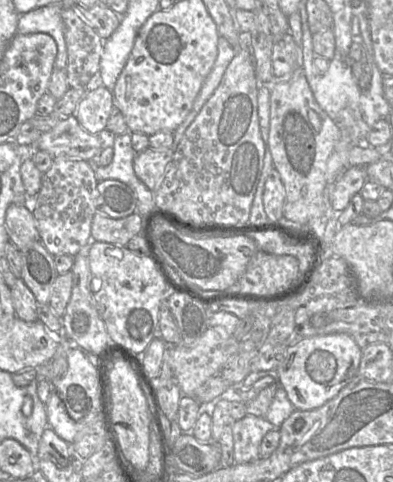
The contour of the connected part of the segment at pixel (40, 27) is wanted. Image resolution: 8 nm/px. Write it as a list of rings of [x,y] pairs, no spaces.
[[[55,4],[36,8],[28,13],[20,14],[17,34],[49,34],[57,45],[57,56],[54,68],[65,70],[67,68],[68,54],[61,10],[62,4]]]

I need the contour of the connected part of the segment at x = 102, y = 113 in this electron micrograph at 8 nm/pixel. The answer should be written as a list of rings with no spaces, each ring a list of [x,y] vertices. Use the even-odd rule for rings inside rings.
[[[101,85],[86,91],[72,115],[91,135],[104,134],[108,133],[105,128],[113,106],[112,92]]]

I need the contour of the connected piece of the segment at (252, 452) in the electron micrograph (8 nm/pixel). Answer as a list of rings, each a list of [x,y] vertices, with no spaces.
[[[247,414],[232,424],[234,440],[234,462],[244,464],[259,459],[260,444],[263,437],[275,429],[264,417]]]

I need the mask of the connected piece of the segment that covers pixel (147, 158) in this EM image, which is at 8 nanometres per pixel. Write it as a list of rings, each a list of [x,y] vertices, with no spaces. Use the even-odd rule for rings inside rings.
[[[175,147],[151,148],[137,153],[133,160],[133,168],[136,176],[154,191],[159,186],[166,169],[175,153]]]

